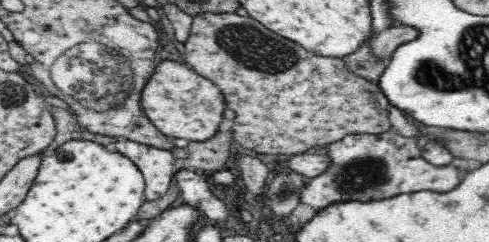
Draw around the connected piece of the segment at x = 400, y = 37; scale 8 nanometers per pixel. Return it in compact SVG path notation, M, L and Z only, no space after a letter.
M392 26L388 30L378 32L372 40L370 40L370 48L372 48L372 56L380 58L380 60L388 60L394 56L394 50L410 40L416 40L420 36L420 32L412 26Z

